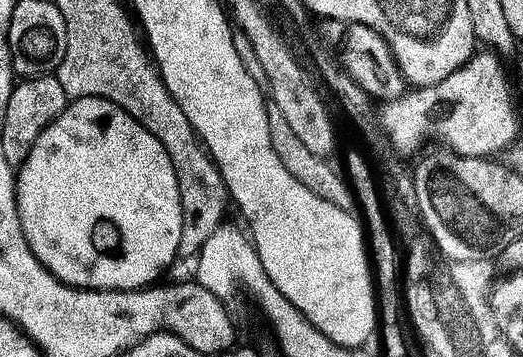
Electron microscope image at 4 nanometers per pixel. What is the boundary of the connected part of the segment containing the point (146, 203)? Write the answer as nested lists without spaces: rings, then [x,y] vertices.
[[[74,99],[70,102],[69,108],[53,122],[52,125],[44,131],[35,141],[35,145],[29,150],[29,155],[24,163],[20,164],[19,170],[16,172],[17,177],[17,208],[19,209],[19,217],[23,225],[23,233],[27,237],[27,241],[31,245],[31,249],[35,253],[37,260],[46,267],[60,283],[66,283],[68,287],[80,287],[82,291],[139,291],[150,285],[156,284],[157,279],[169,266],[180,256],[180,241],[183,238],[183,227],[185,223],[185,215],[183,205],[180,199],[180,187],[177,180],[175,165],[172,164],[171,157],[168,156],[167,150],[163,147],[160,141],[157,140],[152,133],[144,127],[139,121],[135,121],[135,117],[131,117],[123,110],[122,107],[112,103],[110,99]]]

